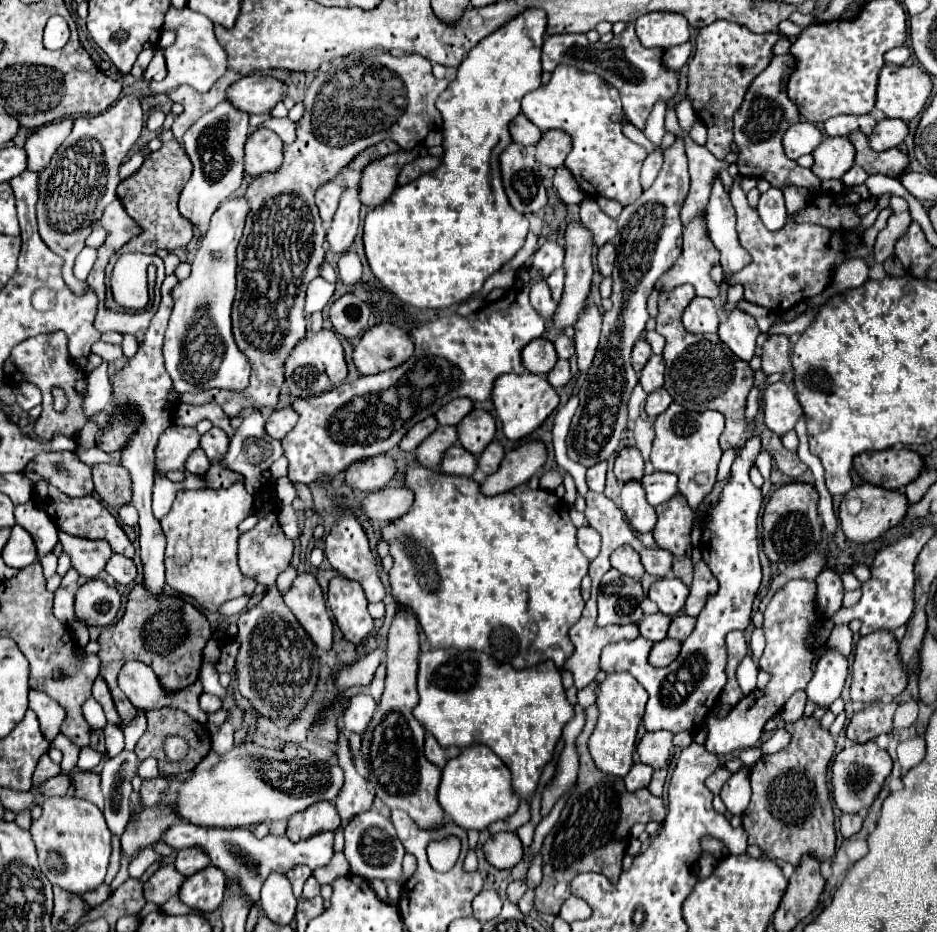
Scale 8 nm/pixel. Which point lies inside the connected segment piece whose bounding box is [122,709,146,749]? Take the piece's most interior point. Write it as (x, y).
(133, 731)

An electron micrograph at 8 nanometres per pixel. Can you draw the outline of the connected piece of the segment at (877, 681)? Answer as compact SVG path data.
M876 631L866 637L860 637L856 643L854 663L852 663L852 685L850 685L850 697L852 701L862 703L874 703L880 701L884 695L896 697L906 689L908 675L902 669L902 663L898 659L898 641L894 635L886 631Z

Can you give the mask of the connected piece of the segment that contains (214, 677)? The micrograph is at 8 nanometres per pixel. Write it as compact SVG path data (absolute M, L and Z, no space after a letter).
M204 662L201 667L200 680L203 686L203 692L211 693L224 699L227 690L219 682L219 674L209 662Z

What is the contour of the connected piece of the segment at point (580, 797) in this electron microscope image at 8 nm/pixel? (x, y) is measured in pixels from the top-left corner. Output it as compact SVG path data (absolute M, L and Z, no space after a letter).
M592 705L586 709L586 725L582 733L576 739L576 747L580 753L580 771L578 771L578 787L568 799L558 823L552 827L552 831L546 835L542 845L542 871L544 879L536 887L534 895L534 909L540 913L552 913L558 915L560 905L564 903L564 897L554 895L554 887L558 883L558 875L562 873L562 879L568 879L568 883L582 871L582 873L602 873L608 877L610 883L618 881L622 873L622 859L630 843L630 829L634 823L650 823L650 821L664 821L664 803L660 797L654 797L648 789L638 789L636 793L630 793L624 789L624 781L606 775L598 771L594 765L590 751L588 751L588 739L594 731L598 719L598 707Z

